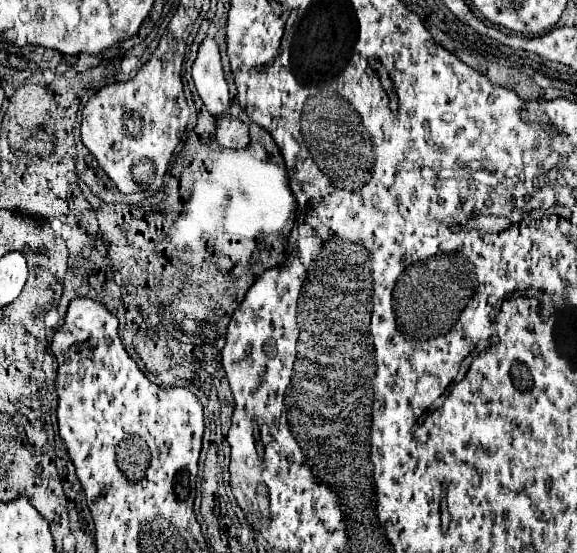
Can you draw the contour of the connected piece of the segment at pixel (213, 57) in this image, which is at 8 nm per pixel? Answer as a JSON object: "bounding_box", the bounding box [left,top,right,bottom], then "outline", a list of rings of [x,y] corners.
{"bounding_box":[191,35,231,117],"outline":[[[207,35],[205,41],[201,43],[197,59],[193,61],[191,75],[193,75],[193,83],[197,87],[197,93],[203,99],[209,113],[213,113],[217,117],[221,113],[225,113],[231,105],[231,99],[229,99],[227,83],[223,79],[219,47],[211,35]]]}

